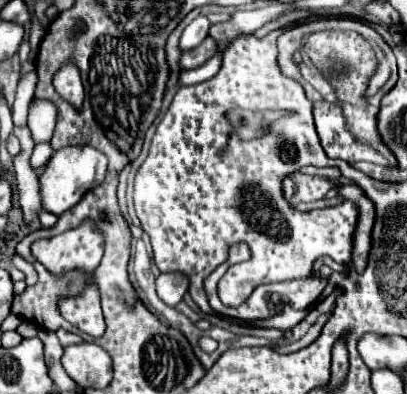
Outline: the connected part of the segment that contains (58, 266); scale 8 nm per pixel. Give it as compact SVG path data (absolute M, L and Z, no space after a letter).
M84 219L80 223L80 227L74 227L74 229L68 229L64 231L62 235L58 237L52 237L50 241L34 241L32 243L32 255L52 273L52 275L66 275L68 271L77 268L88 275L92 276L94 271L96 271L97 265L99 265L103 253L104 253L104 235L96 229L96 225L88 219Z

